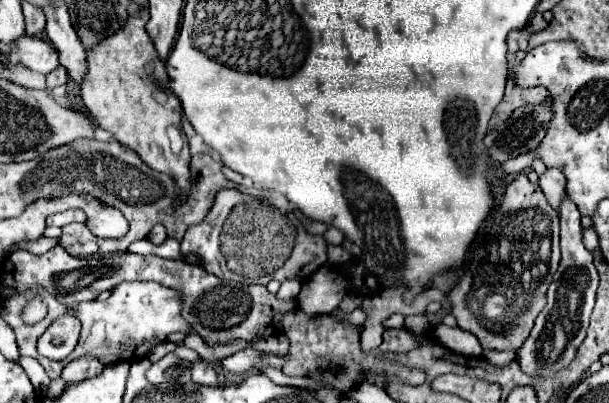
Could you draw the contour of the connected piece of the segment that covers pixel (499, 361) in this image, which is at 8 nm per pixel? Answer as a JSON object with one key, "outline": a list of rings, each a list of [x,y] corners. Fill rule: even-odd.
{"outline":[[[485,349],[483,356],[497,367],[504,367],[511,361],[515,360],[517,351],[502,351],[501,353],[496,350]]]}

